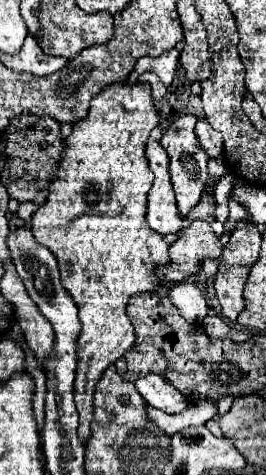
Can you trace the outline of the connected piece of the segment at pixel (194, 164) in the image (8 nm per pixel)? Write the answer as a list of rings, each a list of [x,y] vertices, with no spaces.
[[[179,115],[179,117],[175,117],[175,121],[169,125],[167,133],[161,139],[161,145],[165,147],[165,151],[167,151],[169,159],[171,159],[169,175],[171,175],[171,183],[173,183],[175,195],[177,195],[179,213],[183,217],[187,217],[191,207],[195,207],[199,203],[201,193],[203,193],[203,185],[207,181],[207,161],[209,161],[209,155],[203,151],[203,147],[199,145],[199,141],[195,137],[195,131],[193,131],[195,123],[197,123],[195,115]]]

